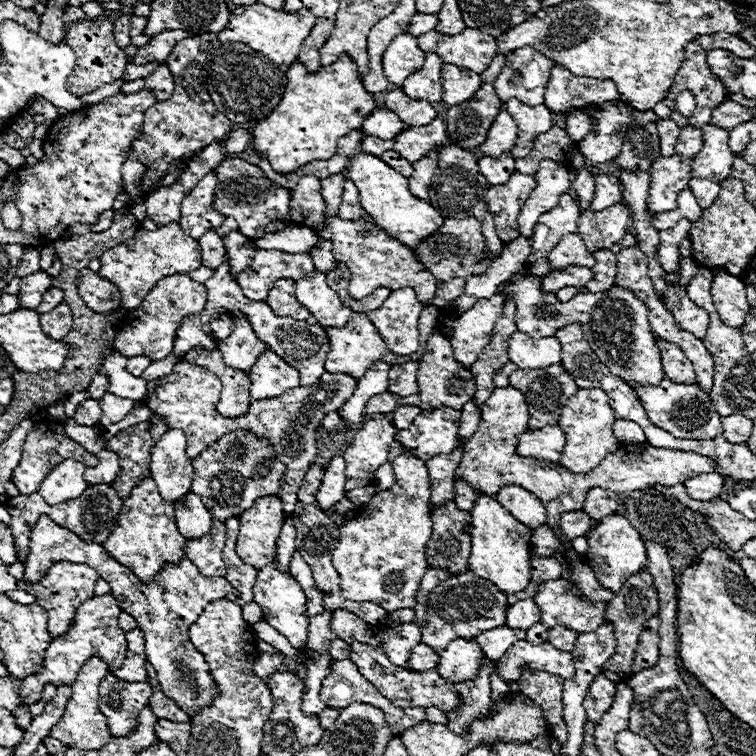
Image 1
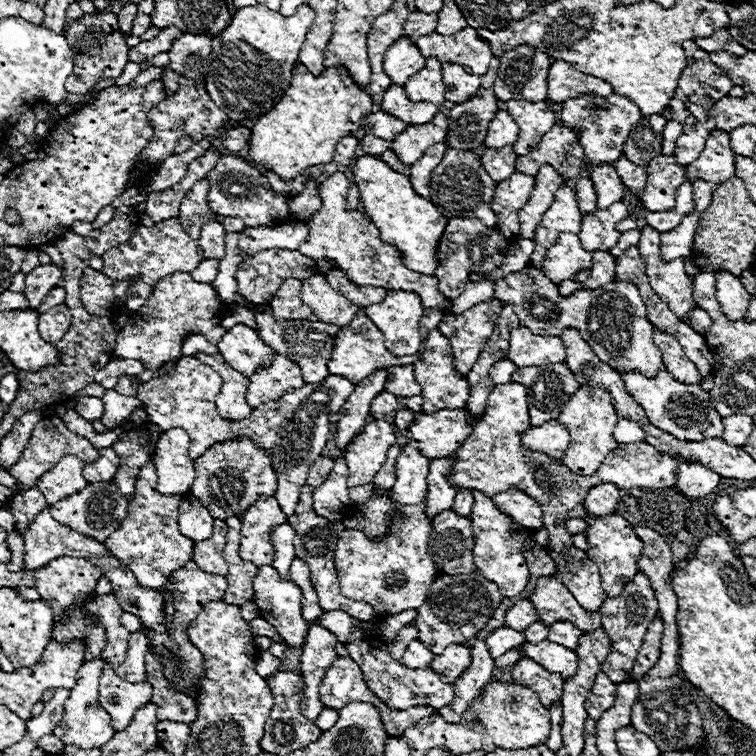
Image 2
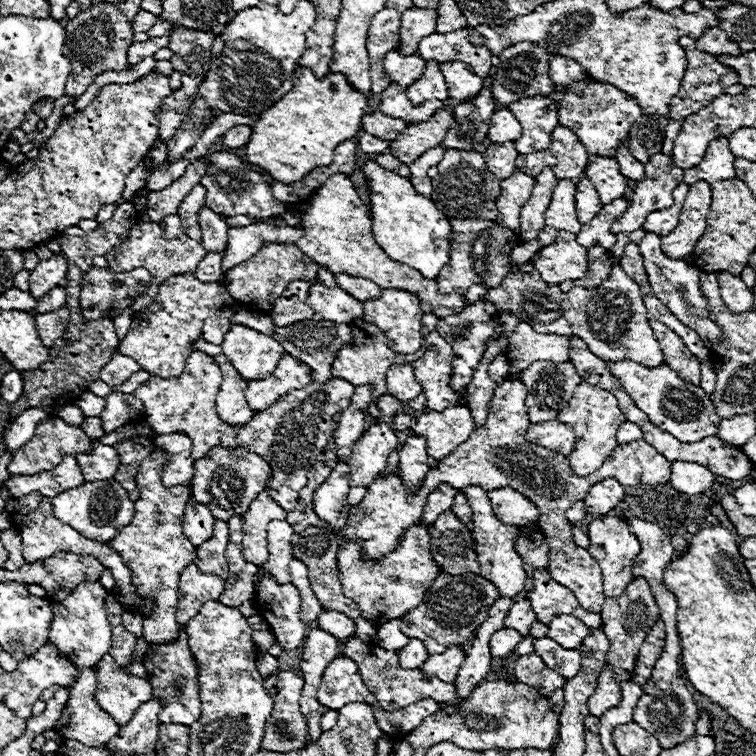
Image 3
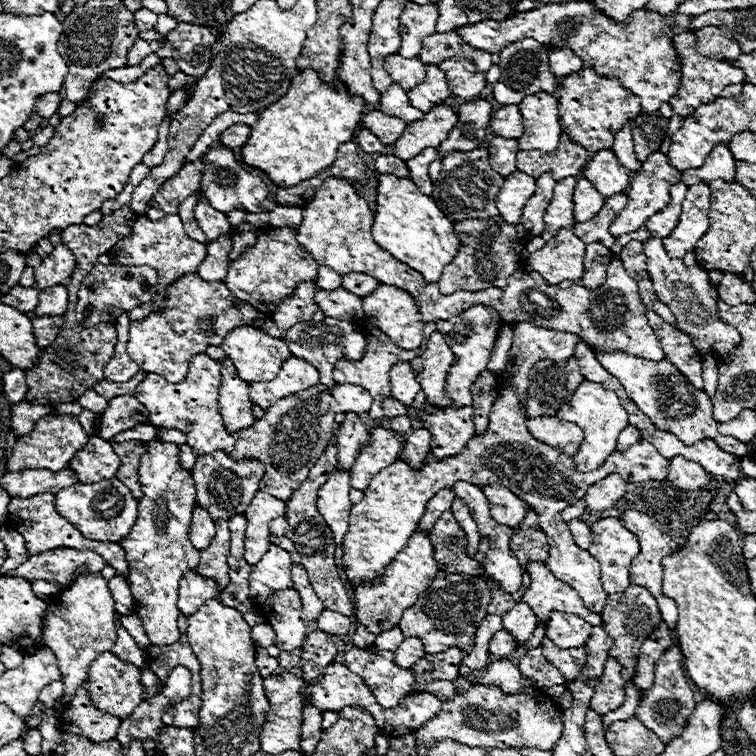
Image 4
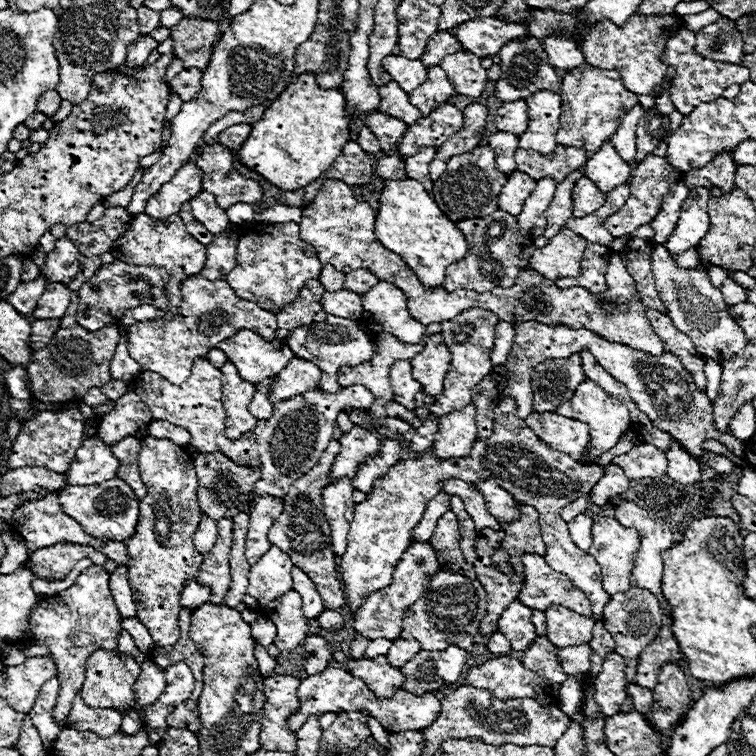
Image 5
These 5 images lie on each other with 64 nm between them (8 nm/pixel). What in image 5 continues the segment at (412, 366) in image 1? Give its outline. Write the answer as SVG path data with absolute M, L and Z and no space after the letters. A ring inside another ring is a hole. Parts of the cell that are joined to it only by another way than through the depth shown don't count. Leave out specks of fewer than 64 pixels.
M398 360L394 368L390 368L390 384L394 392L394 400L402 404L404 408L414 410L414 396L422 390L422 384L414 380L412 376L412 366L408 360Z

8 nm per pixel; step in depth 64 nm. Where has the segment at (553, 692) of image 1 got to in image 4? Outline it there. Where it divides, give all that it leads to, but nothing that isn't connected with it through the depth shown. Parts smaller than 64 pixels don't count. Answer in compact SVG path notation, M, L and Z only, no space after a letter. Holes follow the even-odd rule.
M542 646L528 650L520 660L518 668L522 668L524 676L530 676L532 680L538 680L542 688L550 688L556 684L566 684L566 678L558 668L554 668L546 656L542 654Z

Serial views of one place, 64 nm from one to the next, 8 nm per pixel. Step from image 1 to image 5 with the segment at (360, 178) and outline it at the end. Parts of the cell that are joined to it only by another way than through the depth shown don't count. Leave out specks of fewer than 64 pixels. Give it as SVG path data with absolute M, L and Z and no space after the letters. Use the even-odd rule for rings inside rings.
M410 178L386 180L376 214L374 234L386 248L406 260L410 270L416 272L418 280L426 288L442 286L446 278L446 268L468 254L468 242L456 228L456 224L442 214L442 210L430 198L424 186Z

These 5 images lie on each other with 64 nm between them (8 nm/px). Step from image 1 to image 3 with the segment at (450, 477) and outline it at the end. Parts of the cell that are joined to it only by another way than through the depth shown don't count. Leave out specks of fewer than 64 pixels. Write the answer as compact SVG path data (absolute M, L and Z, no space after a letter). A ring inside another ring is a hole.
M440 484L440 488L436 488L434 492L430 492L430 496L426 498L426 508L424 508L424 514L422 514L422 524L430 526L434 524L434 520L452 508L452 502L454 502L454 492L458 492L456 488L448 486L448 484Z

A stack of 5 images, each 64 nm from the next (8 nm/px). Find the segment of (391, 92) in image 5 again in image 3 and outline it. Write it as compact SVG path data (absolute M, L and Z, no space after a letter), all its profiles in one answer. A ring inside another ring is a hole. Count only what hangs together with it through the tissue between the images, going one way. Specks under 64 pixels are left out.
M390 84L390 88L386 88L386 92L382 92L382 98L380 98L380 110L386 116L400 118L408 124L428 120L438 108L440 108L438 102L432 102L432 100L430 100L430 104L412 106L406 92L402 88L398 88L398 84Z

